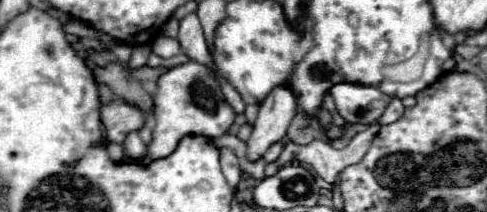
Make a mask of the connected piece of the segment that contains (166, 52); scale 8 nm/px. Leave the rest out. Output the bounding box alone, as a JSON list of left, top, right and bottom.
[152,36,182,58]

